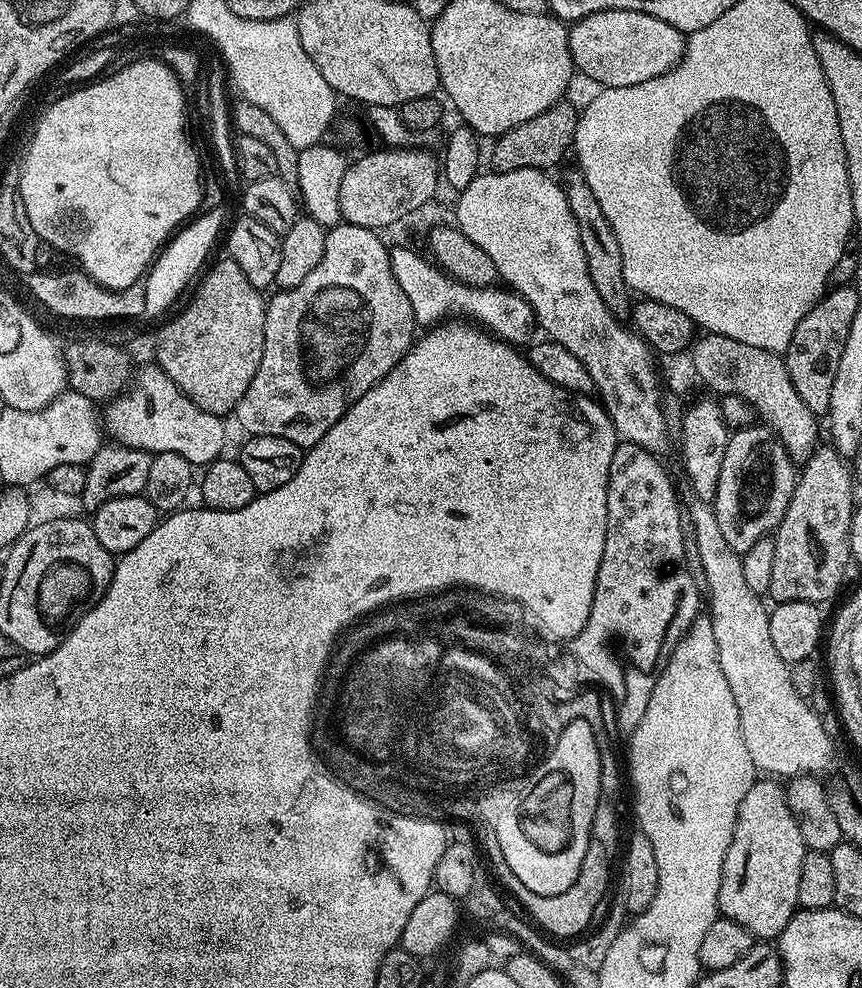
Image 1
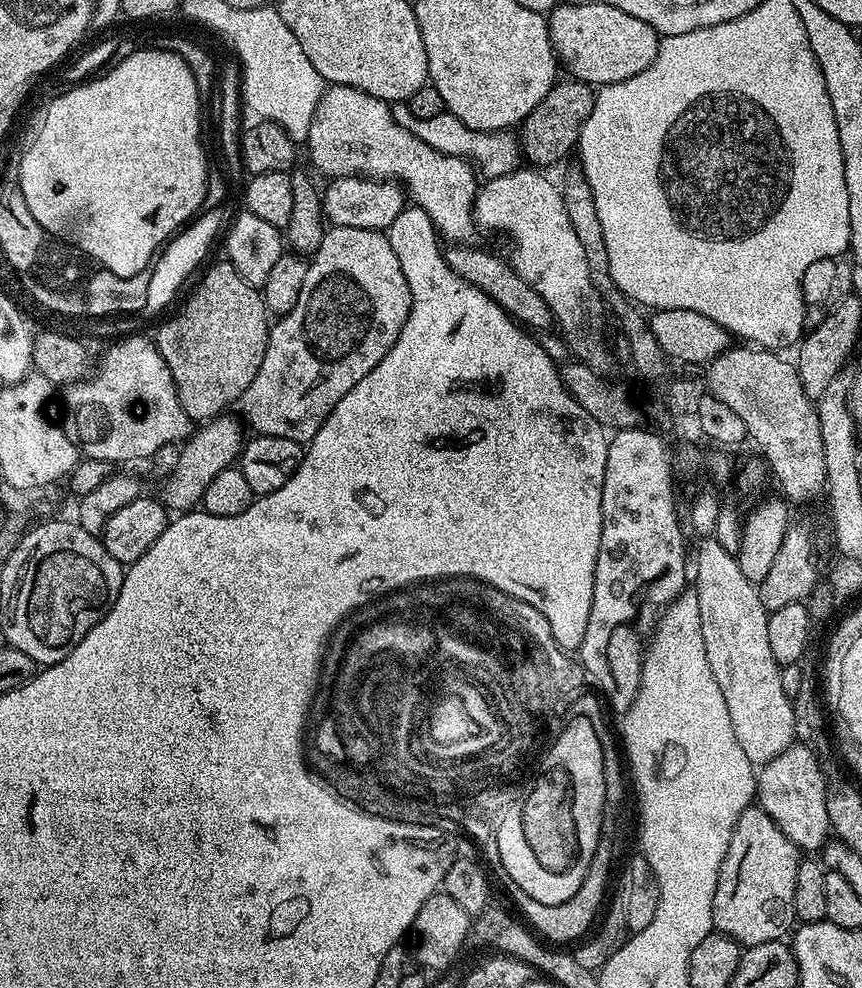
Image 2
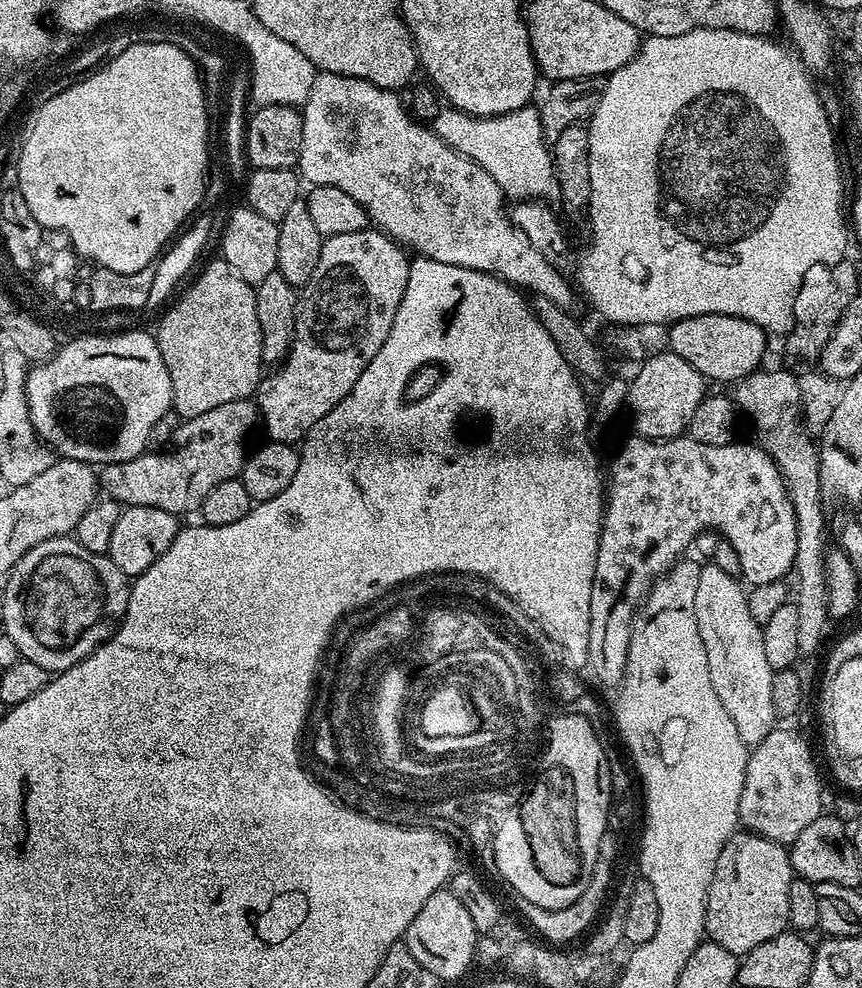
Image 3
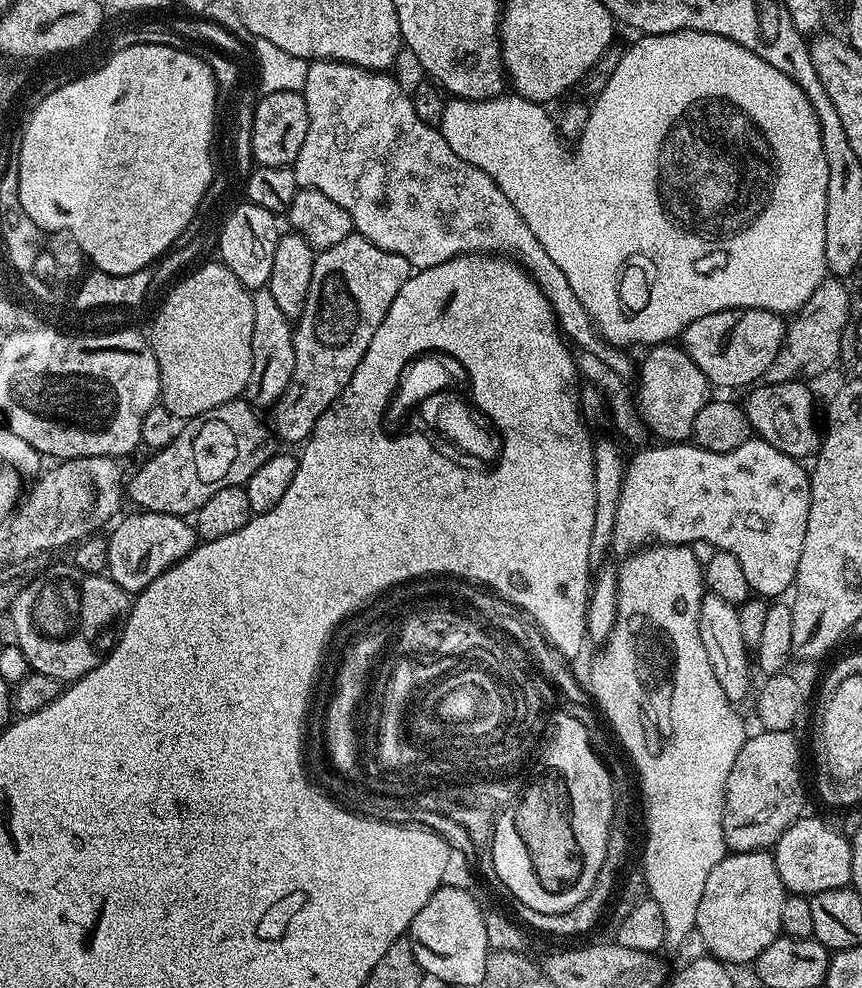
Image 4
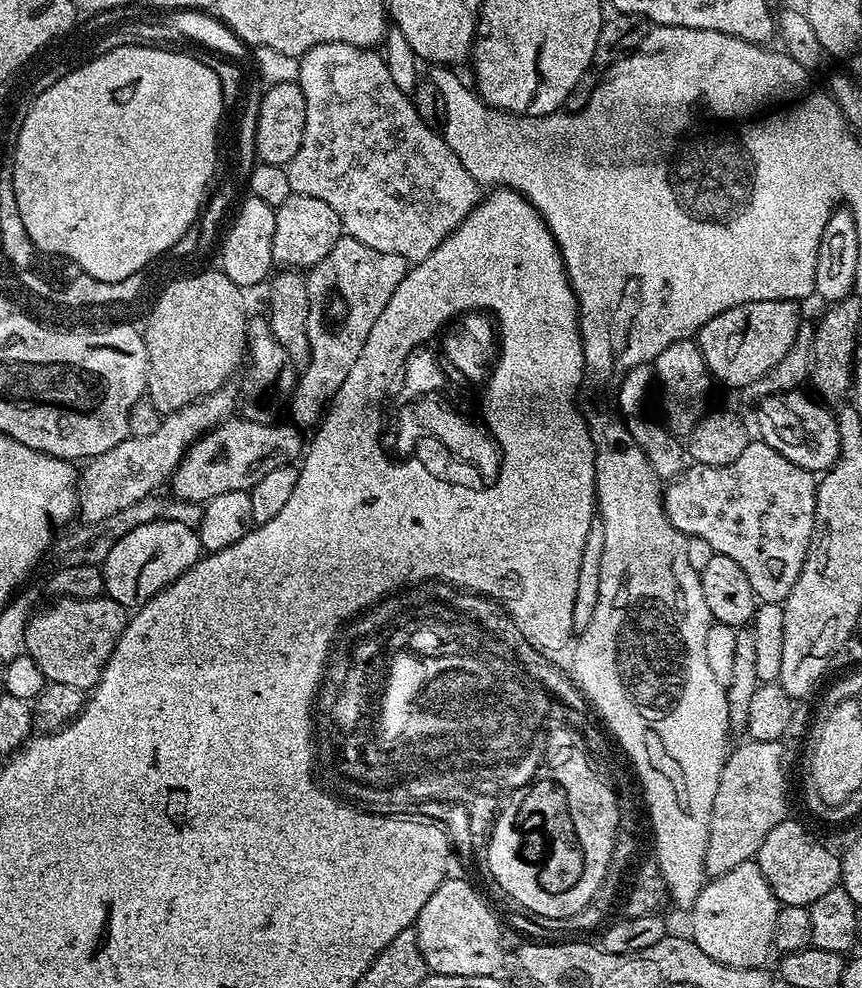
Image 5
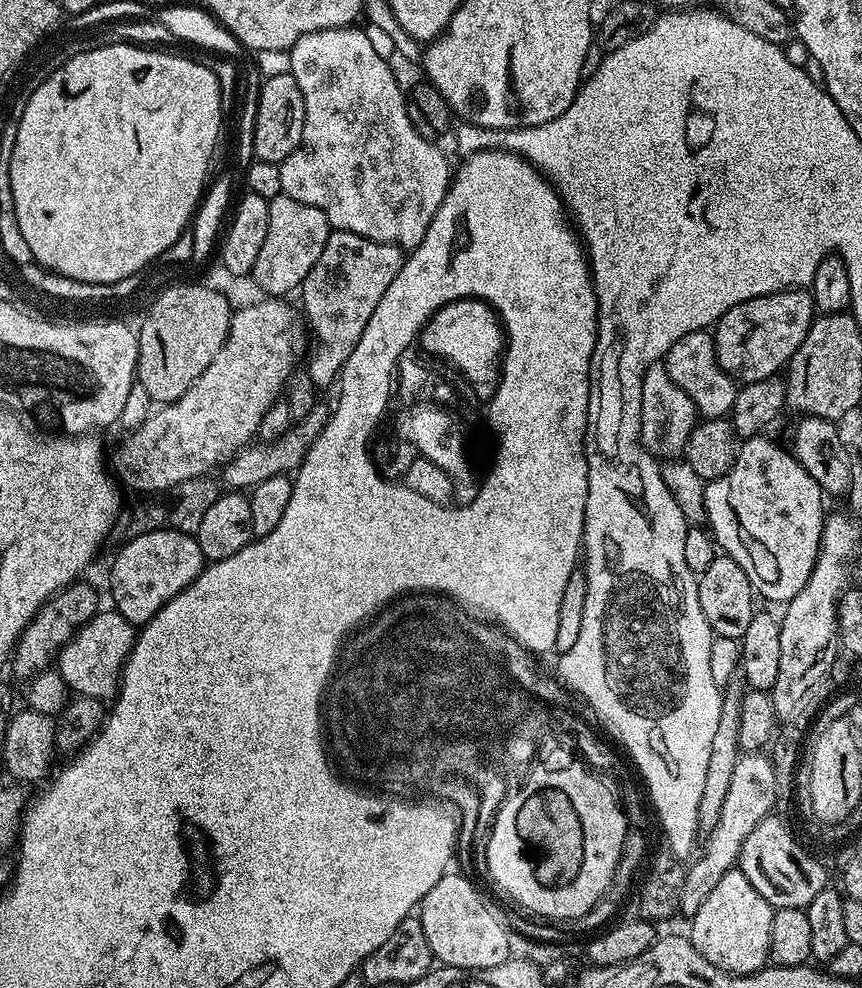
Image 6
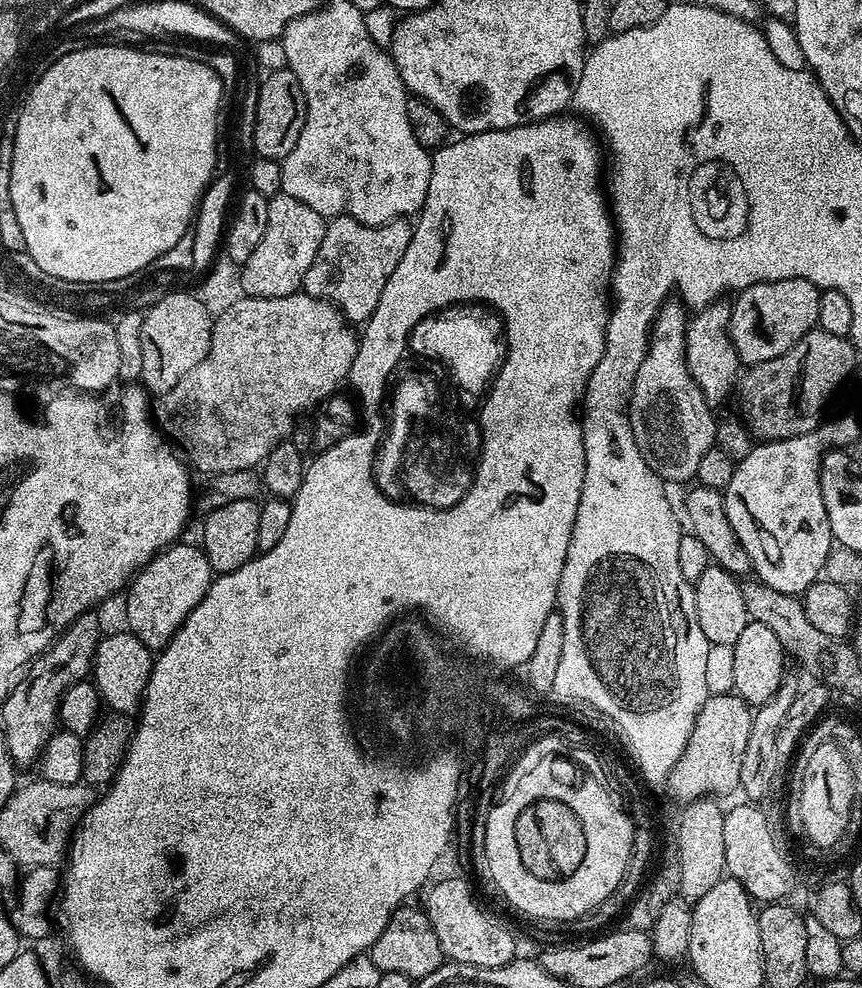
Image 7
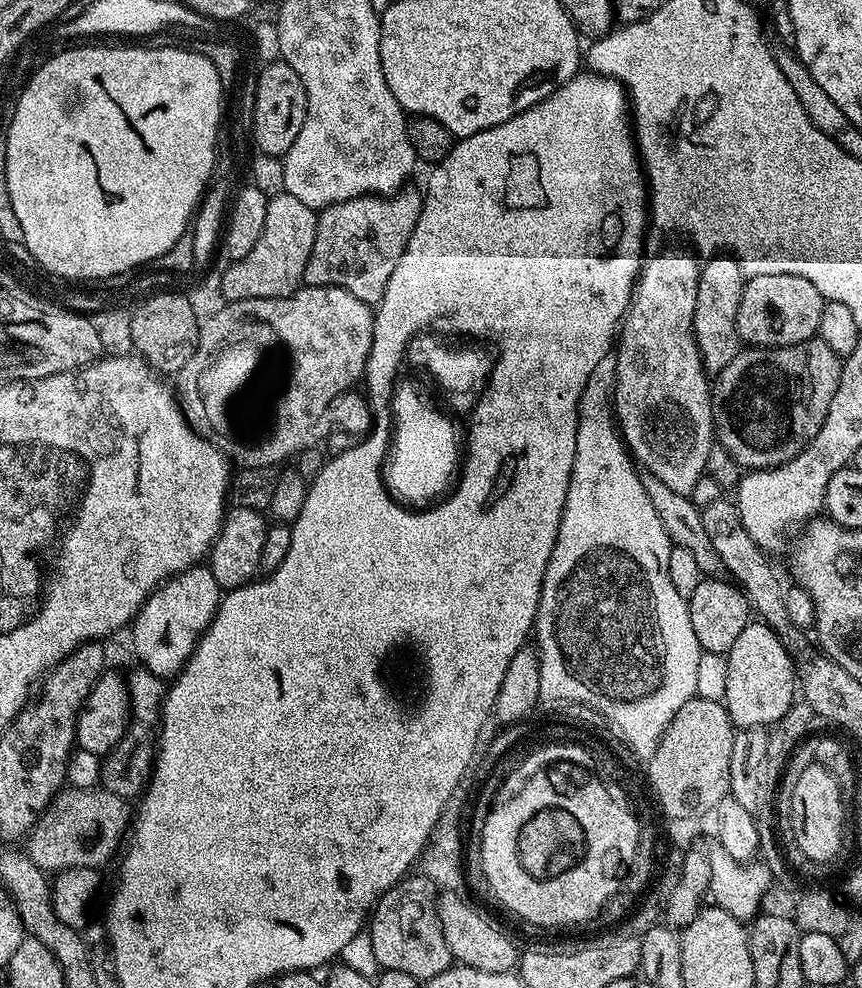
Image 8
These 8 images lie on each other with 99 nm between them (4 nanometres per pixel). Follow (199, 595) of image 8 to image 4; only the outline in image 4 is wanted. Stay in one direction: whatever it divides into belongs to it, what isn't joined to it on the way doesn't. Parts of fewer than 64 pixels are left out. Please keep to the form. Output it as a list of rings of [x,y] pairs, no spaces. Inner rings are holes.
[[[136,510],[133,513],[133,516],[126,517],[108,536],[108,566],[106,569],[107,576],[120,589],[129,594],[138,593],[146,586],[150,586],[150,582],[154,582],[154,578],[158,578],[158,574],[162,574],[170,566],[174,566],[182,558],[186,558],[186,554],[190,554],[198,543],[195,527],[183,516],[143,510]]]

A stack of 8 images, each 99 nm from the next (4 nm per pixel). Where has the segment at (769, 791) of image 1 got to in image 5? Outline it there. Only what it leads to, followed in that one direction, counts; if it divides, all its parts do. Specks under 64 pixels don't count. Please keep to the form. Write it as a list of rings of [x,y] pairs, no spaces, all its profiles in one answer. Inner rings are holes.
[[[755,859],[726,870],[726,874],[709,879],[704,889],[693,902],[692,932],[690,939],[714,962],[739,968],[762,968],[769,963],[768,955],[773,955],[774,926],[778,901],[770,890],[762,870]]]

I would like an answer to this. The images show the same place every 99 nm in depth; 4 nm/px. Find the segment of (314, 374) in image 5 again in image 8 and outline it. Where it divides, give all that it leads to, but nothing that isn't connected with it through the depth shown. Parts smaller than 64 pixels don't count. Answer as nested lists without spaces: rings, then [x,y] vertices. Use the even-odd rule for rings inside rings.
[[[405,186],[390,196],[359,196],[319,209],[316,217],[314,250],[310,250],[310,262],[306,262],[304,284],[336,284],[342,290],[350,290],[350,294],[354,294],[354,298],[362,302],[373,306],[379,304],[382,294],[386,294],[386,282],[390,282],[390,274],[394,274],[394,266],[398,266],[398,258],[402,258],[406,250],[406,242],[410,242],[414,226],[418,226],[423,205],[423,195],[419,191],[416,193],[412,186]]]

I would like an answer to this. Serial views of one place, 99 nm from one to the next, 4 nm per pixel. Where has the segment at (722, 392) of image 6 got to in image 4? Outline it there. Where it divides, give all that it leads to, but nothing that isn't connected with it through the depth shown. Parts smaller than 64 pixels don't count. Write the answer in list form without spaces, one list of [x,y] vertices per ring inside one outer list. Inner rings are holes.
[[[676,342],[657,344],[649,347],[640,364],[640,389],[634,392],[636,407],[640,410],[640,419],[644,421],[644,427],[648,429],[653,437],[657,436],[660,442],[684,442],[692,435],[694,418],[698,418],[698,410],[708,403],[710,399],[710,385],[706,374],[694,366],[694,358],[686,354],[683,346]]]

